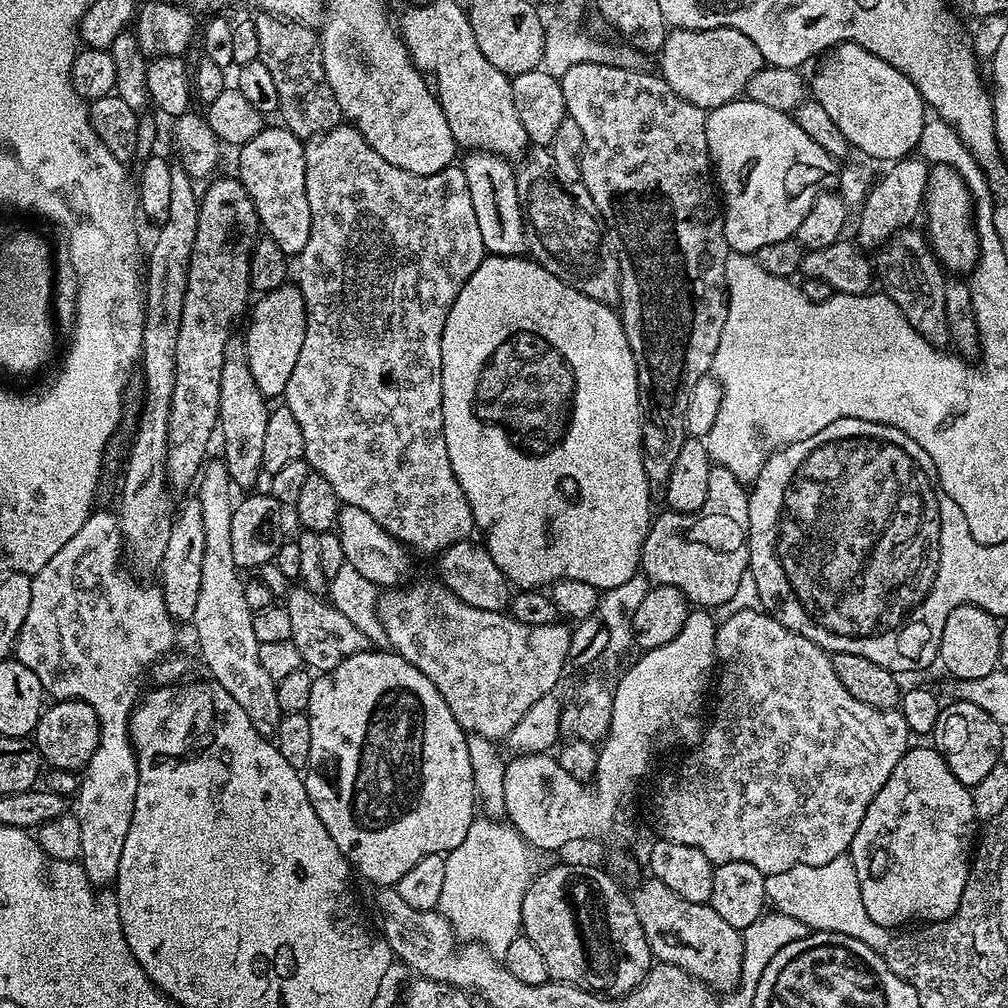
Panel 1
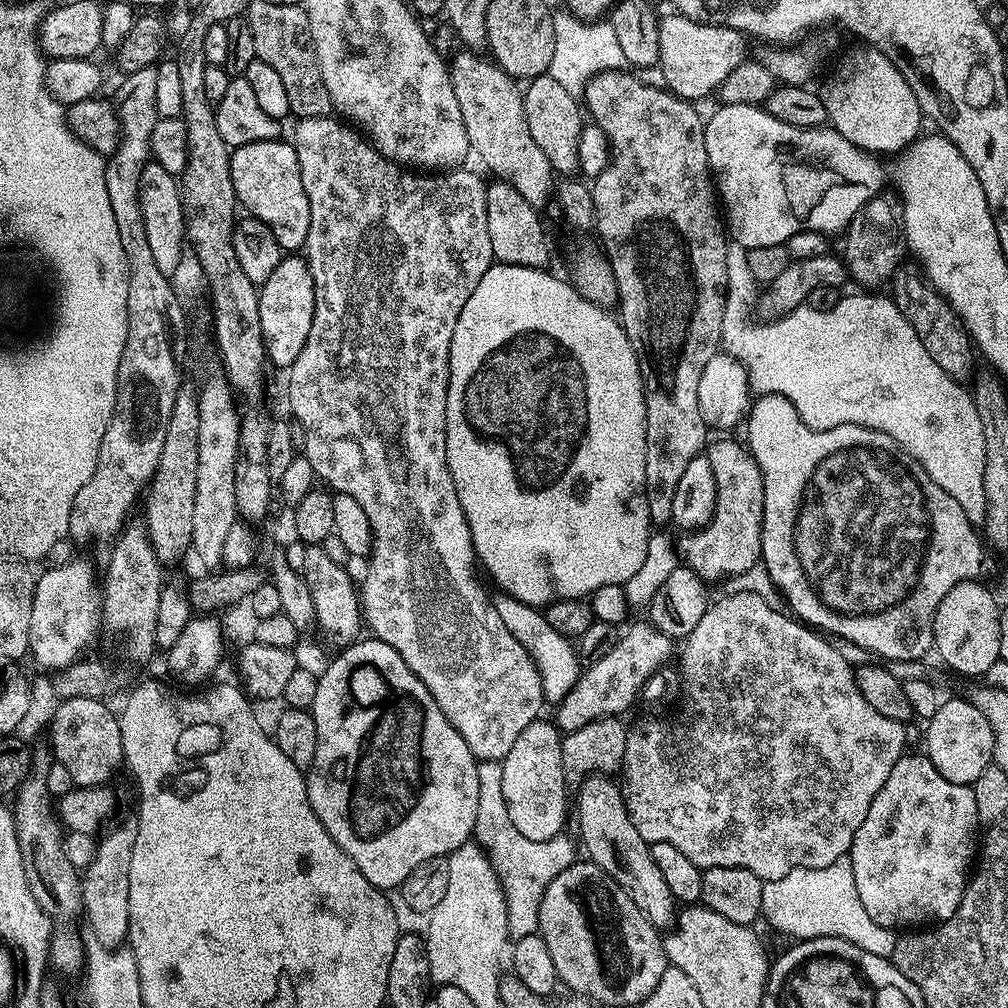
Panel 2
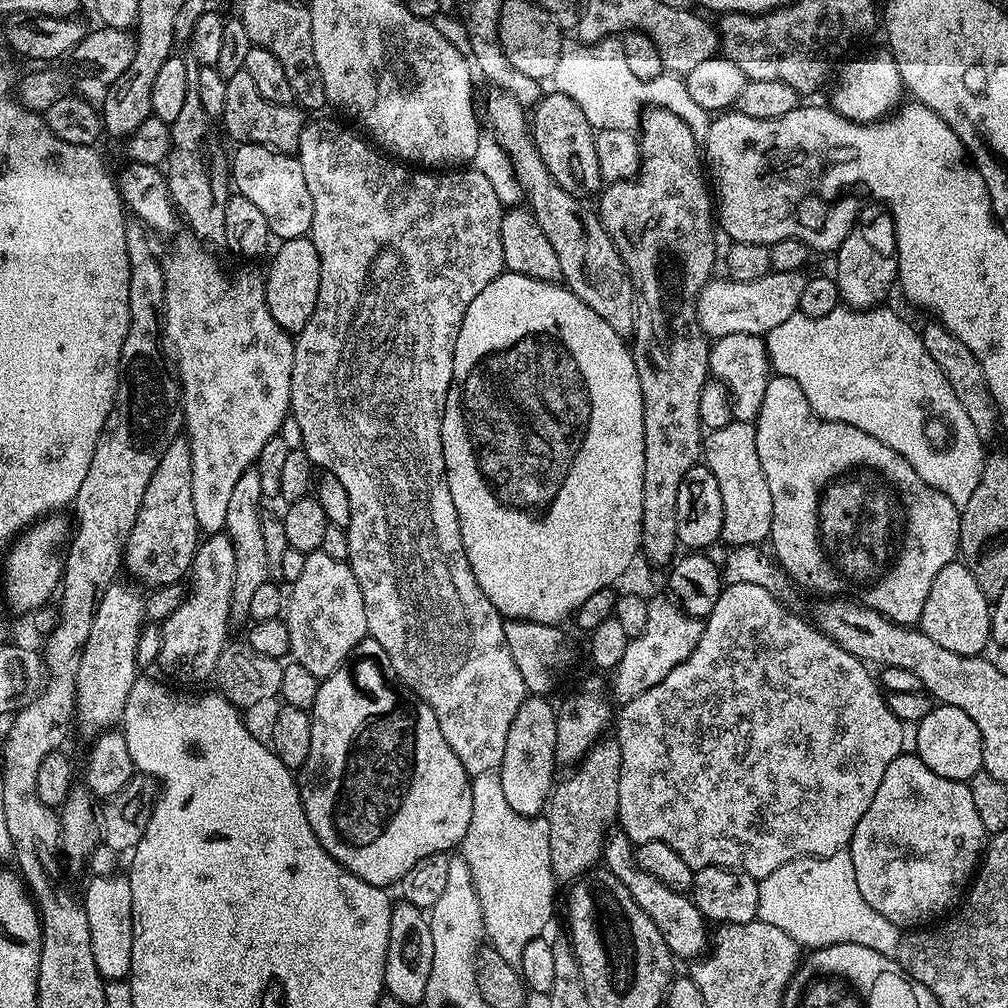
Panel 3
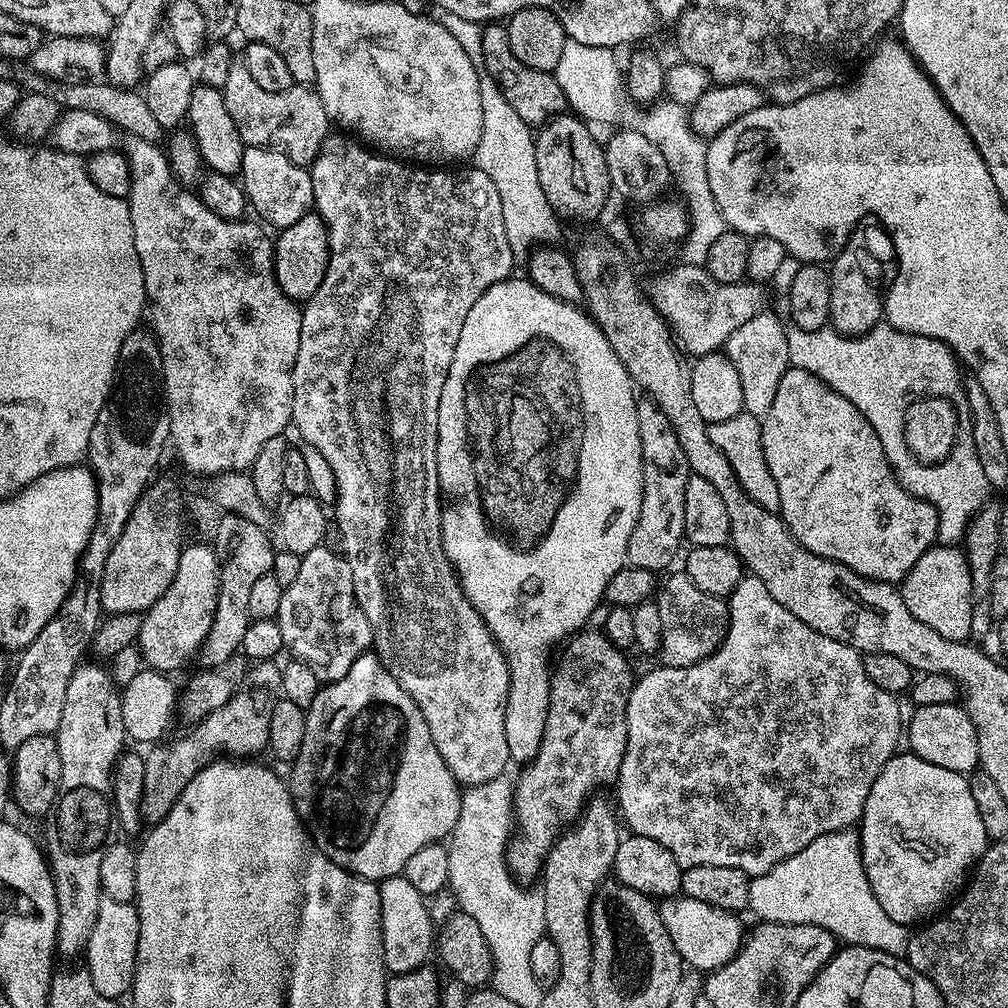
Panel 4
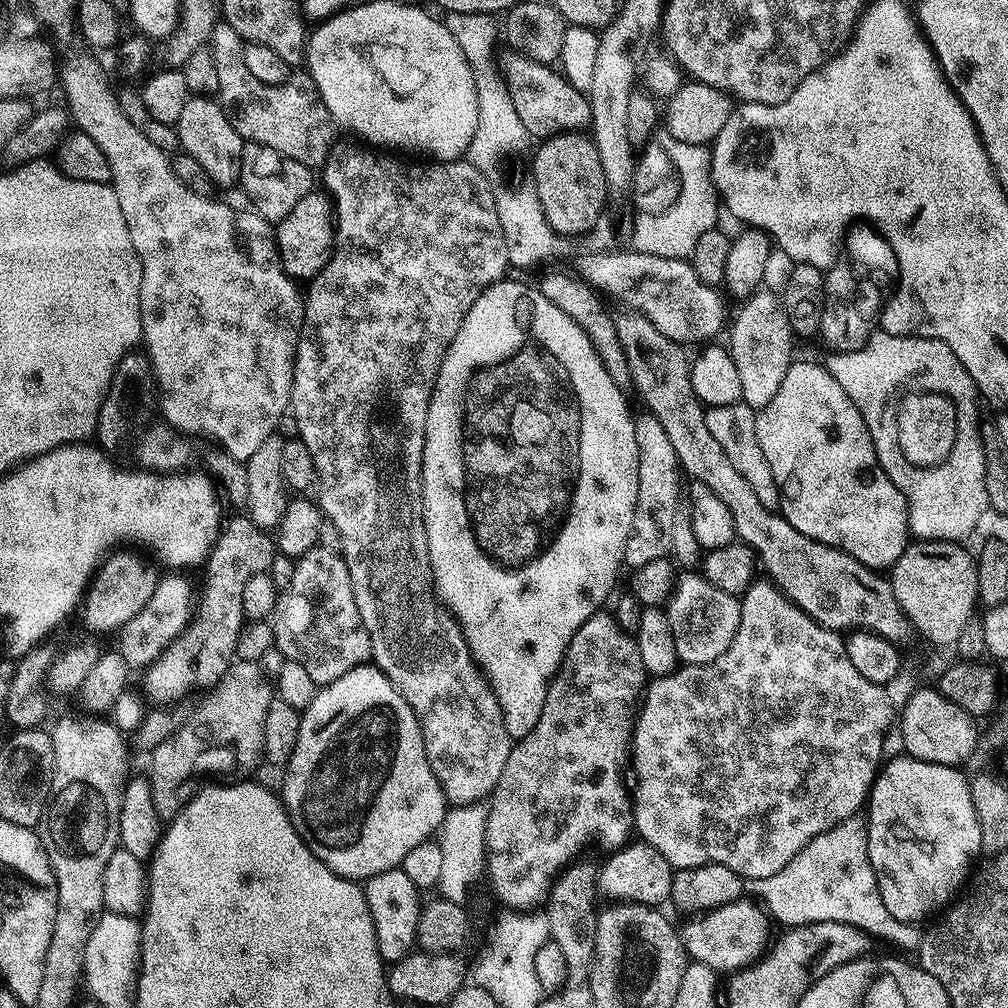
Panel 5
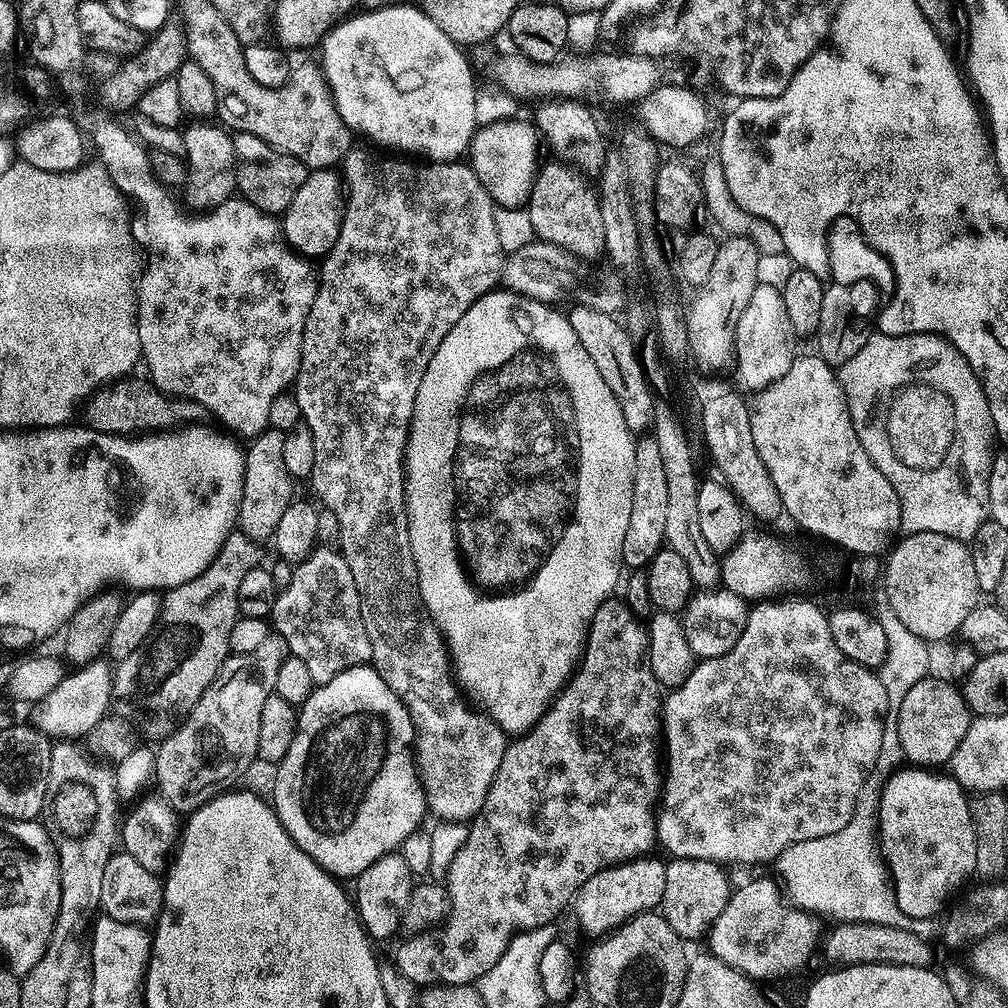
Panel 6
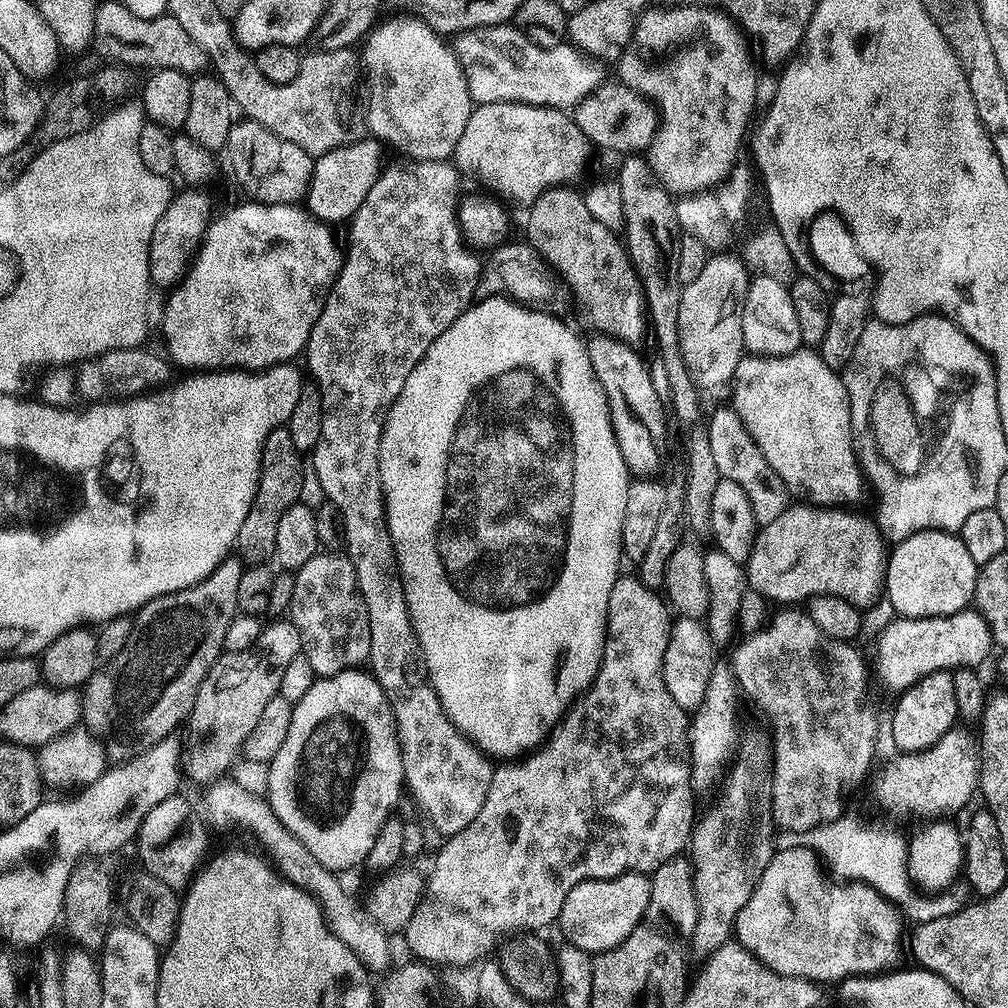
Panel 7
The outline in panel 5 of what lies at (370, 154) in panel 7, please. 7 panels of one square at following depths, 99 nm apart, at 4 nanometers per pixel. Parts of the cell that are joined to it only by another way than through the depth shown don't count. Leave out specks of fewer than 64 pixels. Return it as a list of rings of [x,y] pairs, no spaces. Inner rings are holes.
[[[319,191],[308,192],[306,198],[301,198],[294,210],[290,210],[290,214],[286,214],[286,218],[278,221],[274,228],[280,261],[284,263],[286,274],[297,282],[308,282],[318,275],[331,258],[336,243],[334,204],[323,191]]]

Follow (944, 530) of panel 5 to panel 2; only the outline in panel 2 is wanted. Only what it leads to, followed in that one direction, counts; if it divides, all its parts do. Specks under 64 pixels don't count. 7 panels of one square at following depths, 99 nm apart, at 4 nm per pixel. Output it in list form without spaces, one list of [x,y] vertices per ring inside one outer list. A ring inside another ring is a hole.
[[[729,239],[726,250],[728,294],[724,297],[724,317],[722,318],[720,339],[723,351],[733,356],[738,362],[742,362],[742,366],[748,371],[748,383],[751,384],[753,393],[765,396],[770,394],[784,396],[798,410],[804,425],[807,428],[813,428],[816,432],[830,430],[834,426],[842,426],[843,424],[853,424],[854,426],[866,426],[870,430],[878,430],[882,434],[894,438],[894,442],[898,442],[898,446],[906,449],[923,466],[926,474],[930,474],[930,478],[934,478],[934,482],[938,482],[938,486],[942,486],[942,490],[946,490],[946,494],[950,494],[950,498],[954,498],[954,502],[958,502],[958,506],[962,506],[966,518],[973,526],[983,525],[984,439],[982,438],[982,422],[978,419],[978,410],[972,401],[972,393],[961,381],[950,378],[950,374],[946,374],[946,370],[942,370],[942,366],[938,366],[938,362],[934,362],[934,358],[930,358],[930,354],[926,354],[926,346],[922,346],[922,342],[918,342],[918,334],[914,334],[914,326],[910,326],[910,322],[906,322],[906,318],[898,310],[896,303],[887,295],[848,296],[848,294],[844,294],[830,310],[814,310],[807,306],[801,306],[794,309],[793,312],[785,312],[783,316],[764,322],[768,324],[751,324],[748,321],[748,311],[754,308],[757,303],[758,285],[756,279],[750,274],[750,266],[746,266],[747,253],[747,248],[743,248],[736,240]]]

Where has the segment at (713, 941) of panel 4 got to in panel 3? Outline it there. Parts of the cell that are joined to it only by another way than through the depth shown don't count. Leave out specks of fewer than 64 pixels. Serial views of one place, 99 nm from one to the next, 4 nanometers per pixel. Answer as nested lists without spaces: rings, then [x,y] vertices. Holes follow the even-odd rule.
[[[623,830],[613,831],[605,839],[602,845],[602,864],[620,879],[626,890],[630,890],[630,898],[634,898],[634,902],[638,902],[638,906],[646,910],[650,922],[658,926],[658,934],[662,934],[662,942],[666,942],[673,957],[680,959],[681,956],[682,959],[691,961],[709,947],[710,932],[704,929],[706,921],[703,914],[693,906],[691,895],[670,890],[670,886],[658,882],[654,874],[646,874],[646,870],[638,866],[636,848]]]

